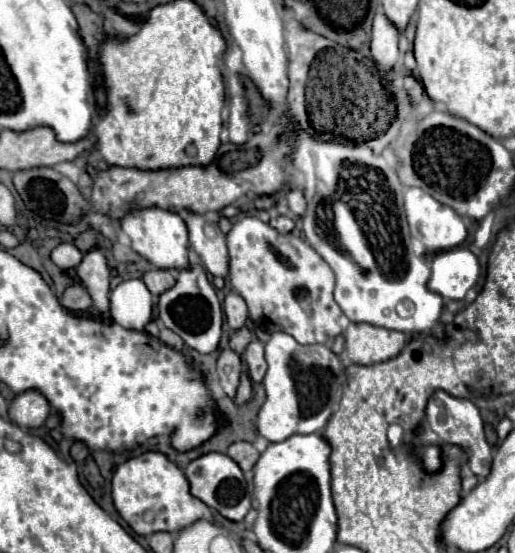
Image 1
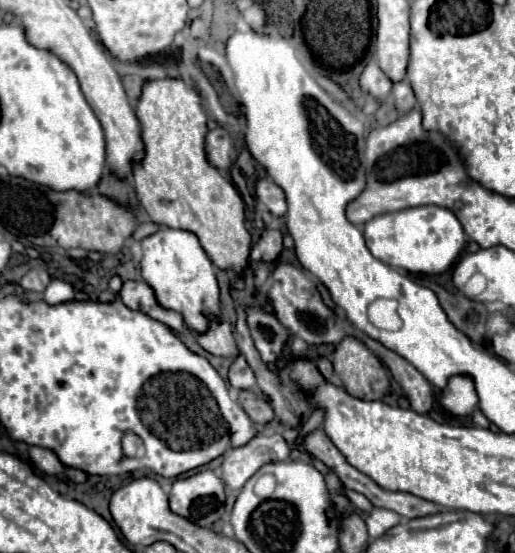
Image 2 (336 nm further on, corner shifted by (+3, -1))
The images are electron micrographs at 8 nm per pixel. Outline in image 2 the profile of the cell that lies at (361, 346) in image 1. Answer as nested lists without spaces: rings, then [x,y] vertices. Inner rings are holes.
[[[345,337],[335,349],[335,375],[347,393],[365,401],[381,399],[389,391],[389,377],[379,357],[357,337]]]

